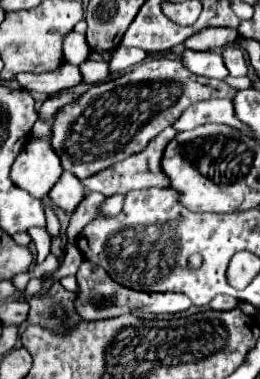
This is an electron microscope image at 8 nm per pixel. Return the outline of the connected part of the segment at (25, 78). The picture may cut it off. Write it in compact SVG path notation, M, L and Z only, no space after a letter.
M63 62L63 66L59 66L53 72L45 72L45 74L17 74L17 82L23 90L29 92L41 92L41 94L57 94L61 90L75 90L79 88L79 84L83 84L83 76L79 72L77 66Z

